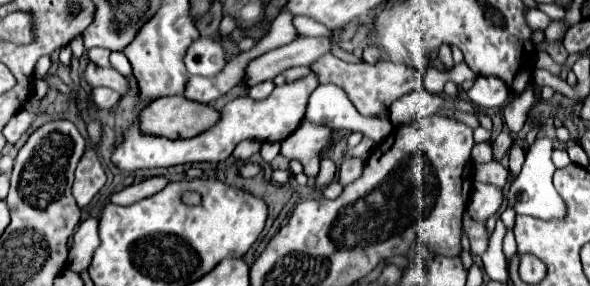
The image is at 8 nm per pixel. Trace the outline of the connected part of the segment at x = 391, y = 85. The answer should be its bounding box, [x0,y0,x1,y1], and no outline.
[310,52,422,117]

